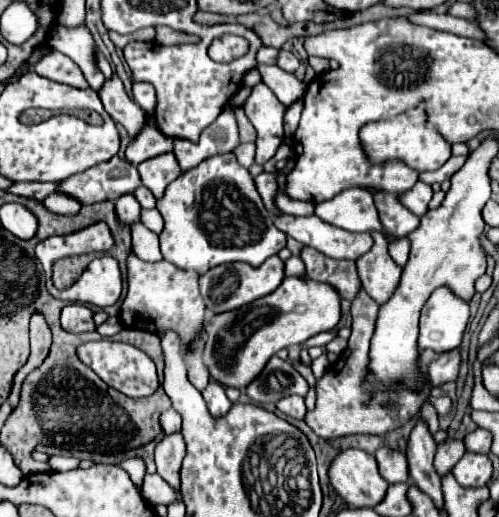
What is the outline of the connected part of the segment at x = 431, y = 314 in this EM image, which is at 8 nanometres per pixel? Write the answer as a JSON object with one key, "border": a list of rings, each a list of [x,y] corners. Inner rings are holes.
{"border":[[[446,287],[434,291],[420,317],[418,353],[432,349],[436,355],[442,355],[458,349],[468,317],[468,303],[460,303],[460,299],[446,291]]]}

